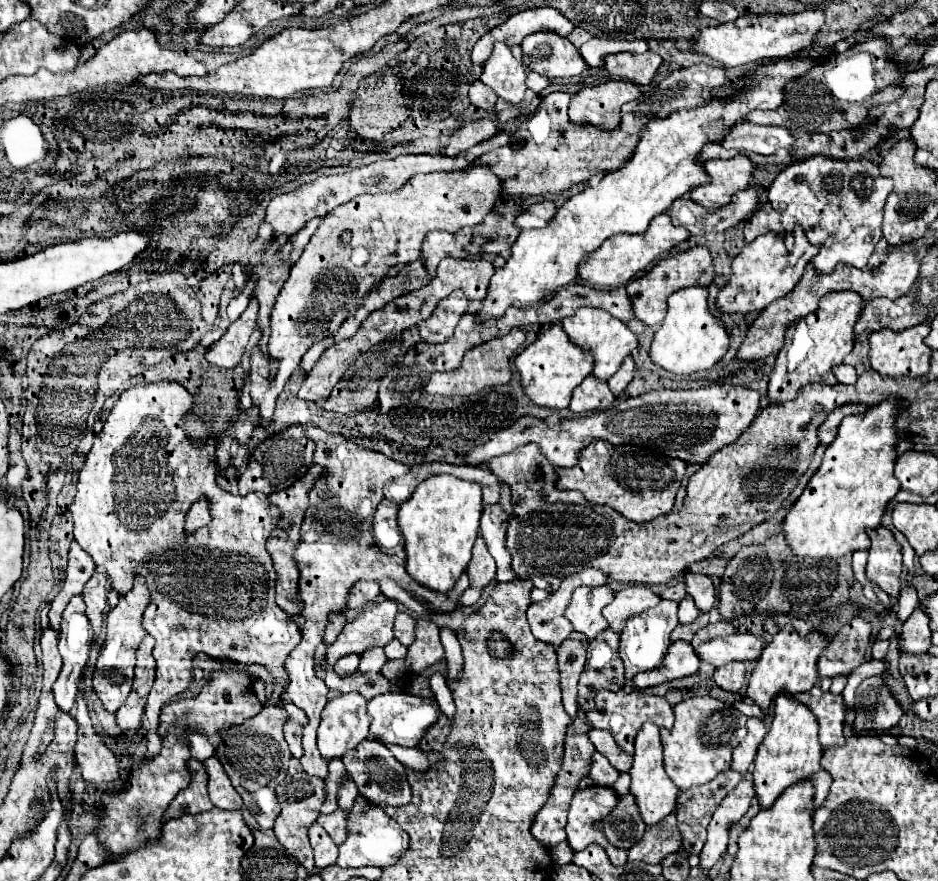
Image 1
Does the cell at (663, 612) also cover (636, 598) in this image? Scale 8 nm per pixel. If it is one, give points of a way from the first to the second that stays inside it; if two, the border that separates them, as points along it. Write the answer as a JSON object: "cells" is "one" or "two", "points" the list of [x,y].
{"cells":"two","points":[[644,612],[656,607],[656,605],[660,603],[661,599]]}

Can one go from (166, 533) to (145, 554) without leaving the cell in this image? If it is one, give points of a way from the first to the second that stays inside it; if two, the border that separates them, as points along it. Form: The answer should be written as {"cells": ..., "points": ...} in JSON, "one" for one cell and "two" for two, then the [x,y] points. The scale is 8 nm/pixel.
{"cells":"one","points":[[155,546]]}

